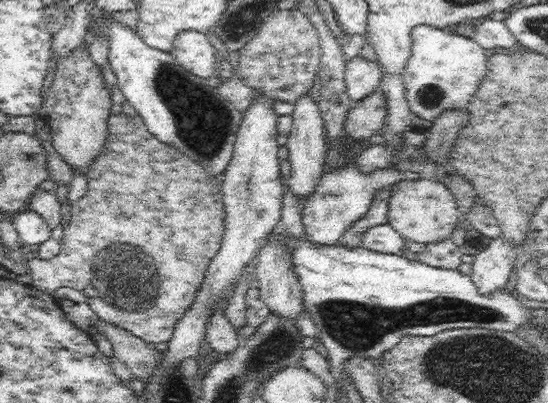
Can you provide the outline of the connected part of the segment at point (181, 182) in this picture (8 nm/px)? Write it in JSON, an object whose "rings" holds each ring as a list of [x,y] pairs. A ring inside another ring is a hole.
{"rings":[[[111,113],[107,127],[105,145],[87,169],[89,189],[71,205],[70,222],[62,230],[61,253],[49,260],[34,257],[27,262],[32,284],[47,294],[63,286],[78,289],[87,297],[99,319],[123,327],[151,346],[167,343],[173,335],[175,323],[193,305],[207,267],[221,247],[225,229],[222,177],[213,177],[204,165],[187,157],[175,146],[159,141],[139,114],[132,117]],[[141,253],[149,255],[153,269],[149,269],[149,265],[137,269],[137,265],[141,265]]]}

